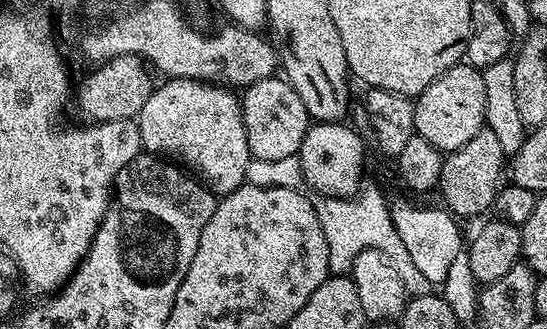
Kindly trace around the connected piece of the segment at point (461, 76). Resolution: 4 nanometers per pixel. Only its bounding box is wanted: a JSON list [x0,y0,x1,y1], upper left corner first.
[413,62,487,154]

